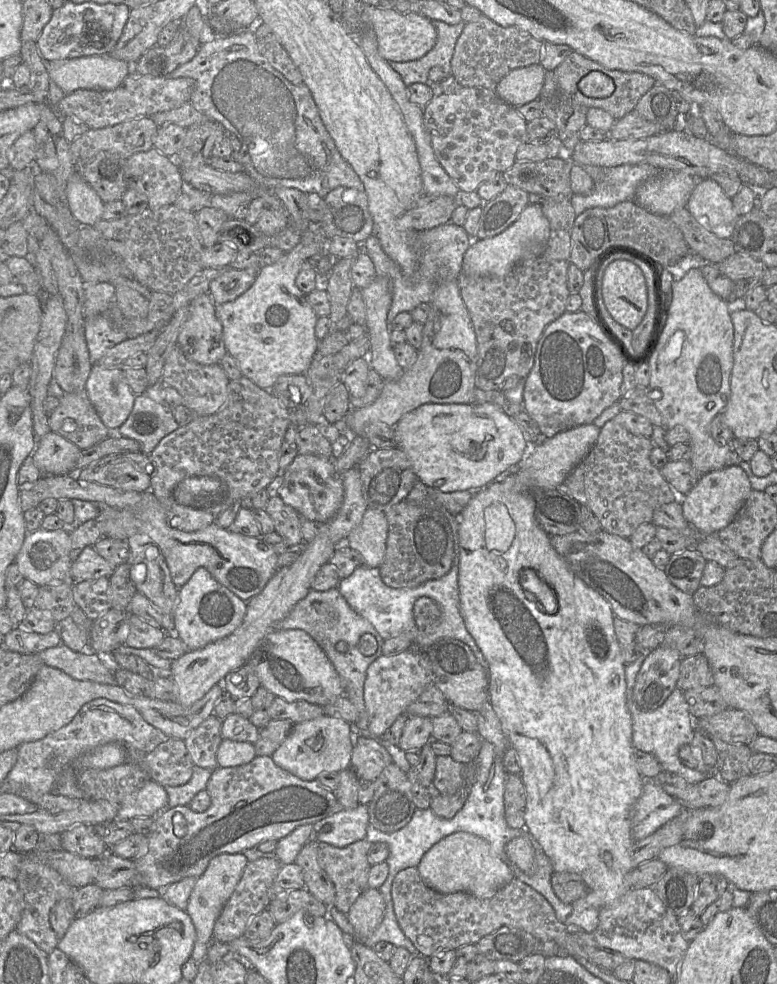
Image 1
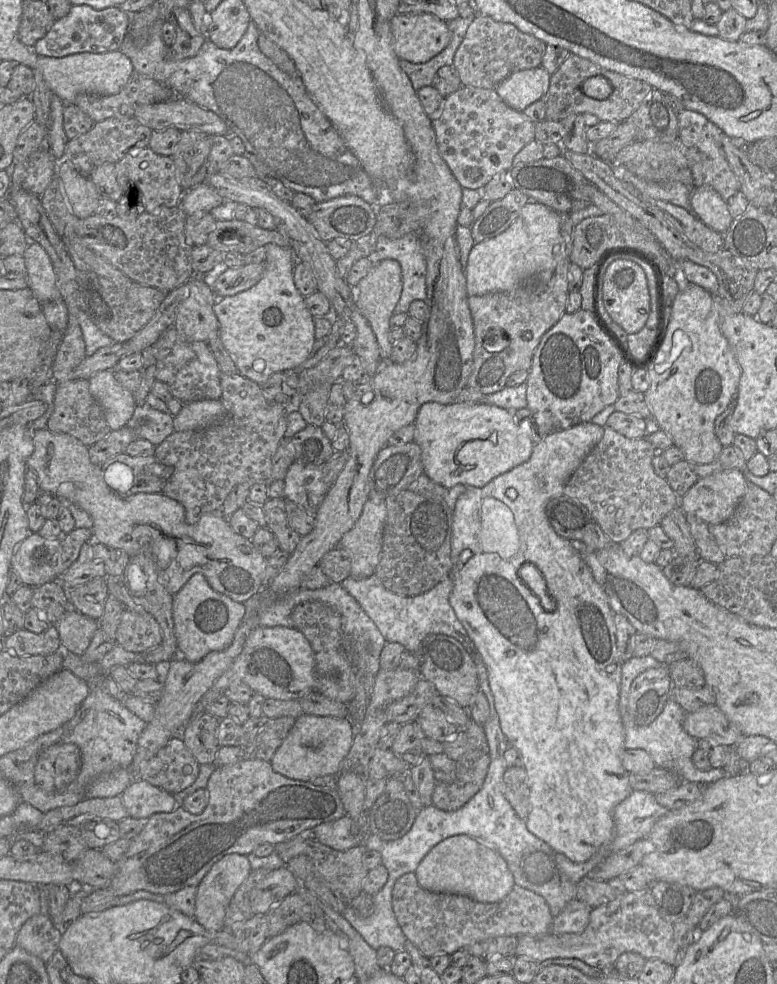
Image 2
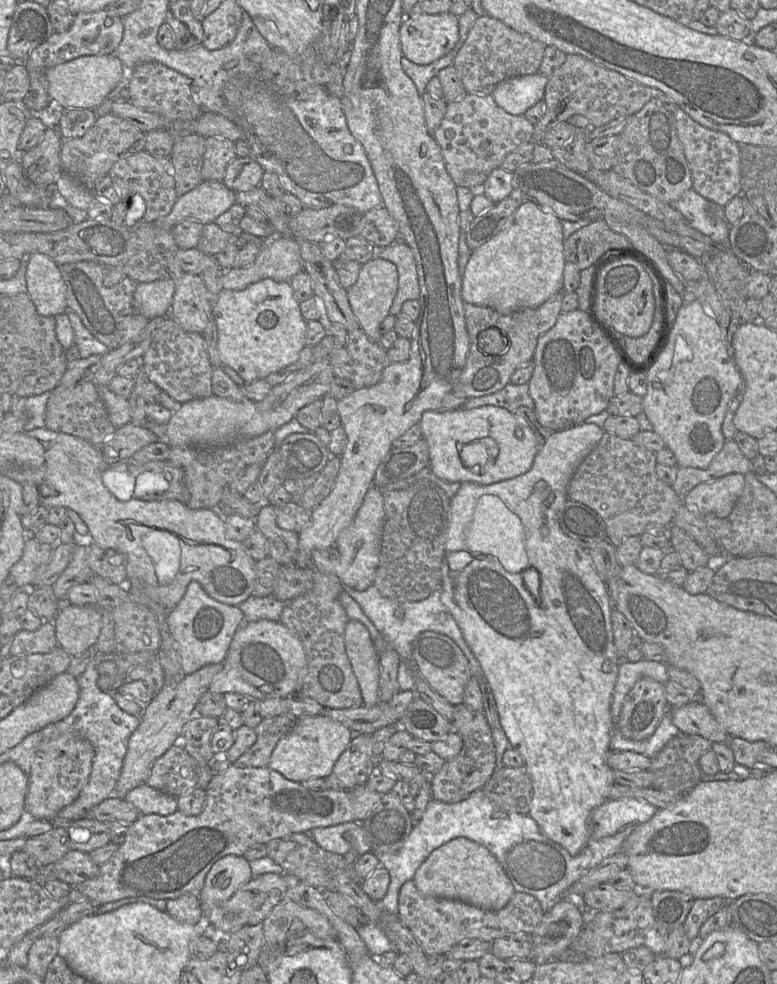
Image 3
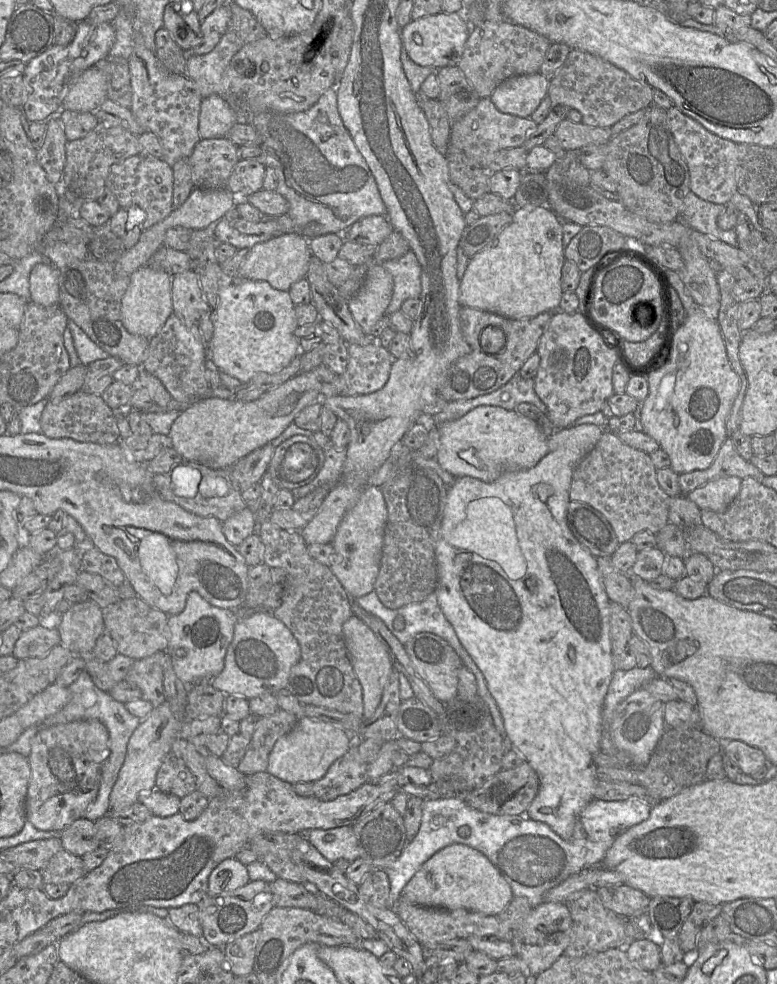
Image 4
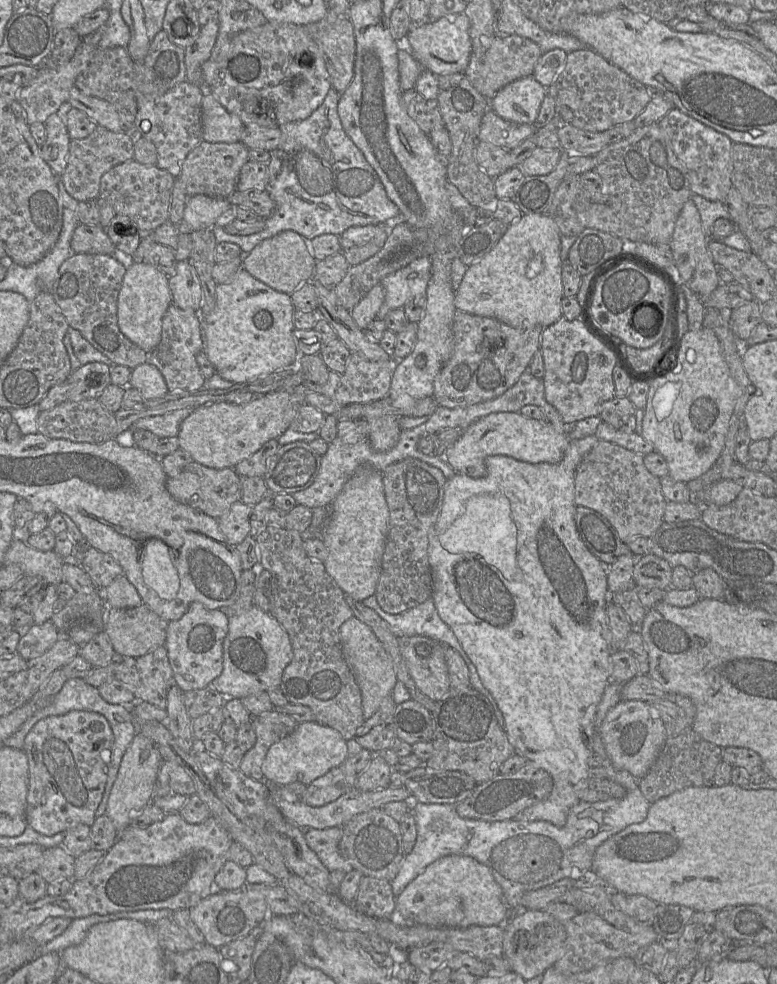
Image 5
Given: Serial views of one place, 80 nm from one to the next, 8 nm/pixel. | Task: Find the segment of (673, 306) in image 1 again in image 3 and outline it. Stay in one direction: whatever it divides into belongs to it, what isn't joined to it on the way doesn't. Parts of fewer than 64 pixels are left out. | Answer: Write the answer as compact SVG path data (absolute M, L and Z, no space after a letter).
M698 300L685 301L673 323L669 341L655 365L647 374L647 393L643 397L643 412L653 430L676 457L677 467L705 469L720 452L725 437L722 422L730 403L737 394L742 375L728 353L717 320L704 310Z

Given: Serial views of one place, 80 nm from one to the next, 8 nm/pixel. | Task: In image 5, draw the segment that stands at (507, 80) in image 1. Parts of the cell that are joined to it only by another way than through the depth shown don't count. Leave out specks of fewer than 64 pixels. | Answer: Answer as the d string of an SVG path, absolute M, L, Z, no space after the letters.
M530 75L500 89L490 100L490 106L504 120L518 124L536 124L546 94L547 89Z

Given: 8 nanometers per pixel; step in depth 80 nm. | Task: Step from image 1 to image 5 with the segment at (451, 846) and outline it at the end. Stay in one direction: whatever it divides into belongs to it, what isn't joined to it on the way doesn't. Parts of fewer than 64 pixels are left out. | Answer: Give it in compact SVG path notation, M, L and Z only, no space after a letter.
M448 855L428 865L396 897L395 916L405 924L466 928L503 925L510 911L489 867L470 856Z

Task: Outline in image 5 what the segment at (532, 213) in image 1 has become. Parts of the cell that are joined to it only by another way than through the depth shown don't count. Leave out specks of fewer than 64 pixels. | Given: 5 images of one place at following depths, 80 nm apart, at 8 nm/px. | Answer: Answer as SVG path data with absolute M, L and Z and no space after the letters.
M522 214L507 227L490 252L467 268L455 291L455 308L472 315L497 319L517 329L546 328L556 323L563 316L561 301L564 297L560 245L561 234L552 218L544 214Z

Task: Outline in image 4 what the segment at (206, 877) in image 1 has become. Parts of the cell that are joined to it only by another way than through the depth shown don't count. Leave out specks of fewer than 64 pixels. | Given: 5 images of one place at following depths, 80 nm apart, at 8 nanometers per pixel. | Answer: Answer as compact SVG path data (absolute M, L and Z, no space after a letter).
M227 858L209 875L207 896L218 896L223 892L234 891L249 882L247 867L235 858Z

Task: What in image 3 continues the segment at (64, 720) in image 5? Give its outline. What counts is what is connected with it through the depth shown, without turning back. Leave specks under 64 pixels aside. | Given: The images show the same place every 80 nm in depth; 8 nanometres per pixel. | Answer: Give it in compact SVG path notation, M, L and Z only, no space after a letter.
M73 733L63 734L43 744L36 752L31 765L25 799L25 810L37 819L55 820L58 813L63 808L70 805L79 796L82 788L87 784L94 756L95 750L92 744L87 739Z

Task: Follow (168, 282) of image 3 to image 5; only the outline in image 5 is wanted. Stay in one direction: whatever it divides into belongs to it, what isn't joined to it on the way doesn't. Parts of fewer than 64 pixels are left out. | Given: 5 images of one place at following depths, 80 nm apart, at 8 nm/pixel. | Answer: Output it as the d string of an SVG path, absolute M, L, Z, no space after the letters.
M128 260L117 300L117 324L121 333L146 353L152 352L161 340L162 319L171 304L168 279L150 264Z

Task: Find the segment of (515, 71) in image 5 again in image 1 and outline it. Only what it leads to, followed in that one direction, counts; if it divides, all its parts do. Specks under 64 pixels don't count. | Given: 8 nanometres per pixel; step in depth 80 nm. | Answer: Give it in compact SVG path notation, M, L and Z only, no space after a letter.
M487 16L465 24L451 60L452 75L464 88L496 90L498 83L512 70L539 64L544 42L520 32L516 27L501 27Z

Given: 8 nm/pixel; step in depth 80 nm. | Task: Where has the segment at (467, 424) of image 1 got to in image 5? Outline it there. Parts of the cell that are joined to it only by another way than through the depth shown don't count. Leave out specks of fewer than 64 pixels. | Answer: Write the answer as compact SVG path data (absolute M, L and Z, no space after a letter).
M519 412L491 413L462 431L458 440L444 454L444 459L456 473L472 478L487 474L485 460L493 455L505 455L530 464L560 462L569 445L568 434L559 432L548 421L527 418Z

